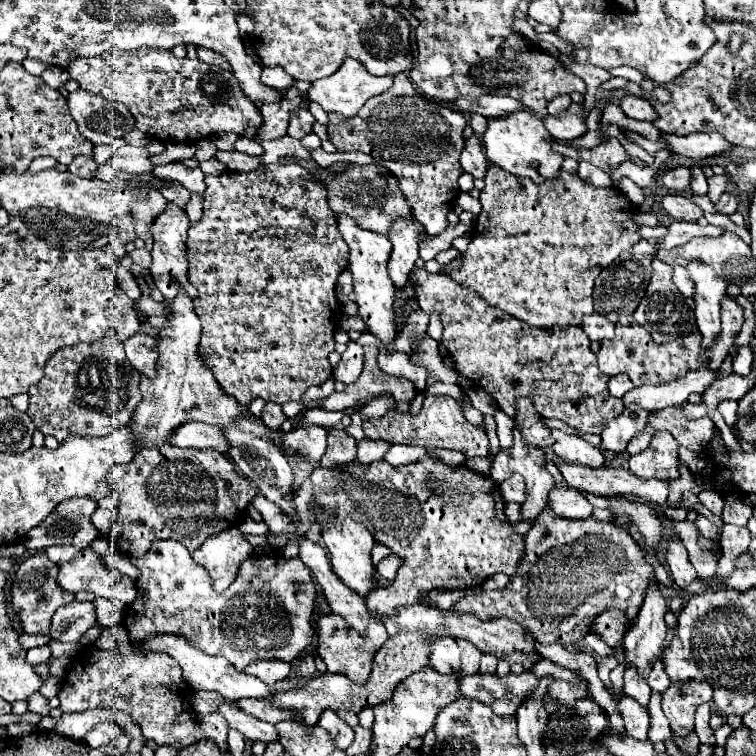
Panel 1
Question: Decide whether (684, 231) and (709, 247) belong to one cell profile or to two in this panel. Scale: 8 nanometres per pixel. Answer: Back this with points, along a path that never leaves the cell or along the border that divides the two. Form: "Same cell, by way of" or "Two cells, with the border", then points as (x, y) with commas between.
Two cells, with the border (657, 249), (672, 250), (672, 248), (687, 244), (695, 237), (718, 237), (725, 235), (727, 232)

